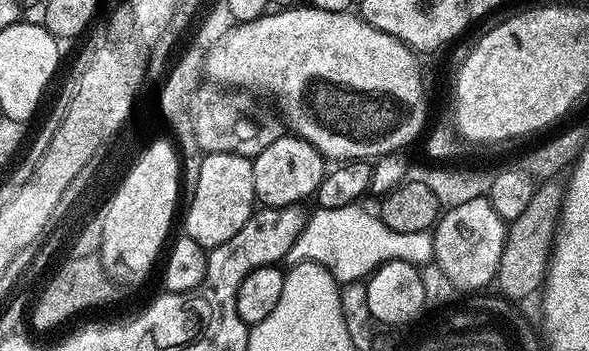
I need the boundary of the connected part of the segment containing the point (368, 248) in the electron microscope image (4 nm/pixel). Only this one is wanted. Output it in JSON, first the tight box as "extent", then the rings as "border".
{"extent":[290,205,434,284],"border":[[[362,205],[318,207],[309,217],[305,230],[290,248],[290,263],[315,261],[326,266],[341,284],[360,280],[389,261],[405,261],[416,266],[428,265],[434,259],[434,237],[428,232],[403,234],[387,226],[380,215],[371,214]]]}

